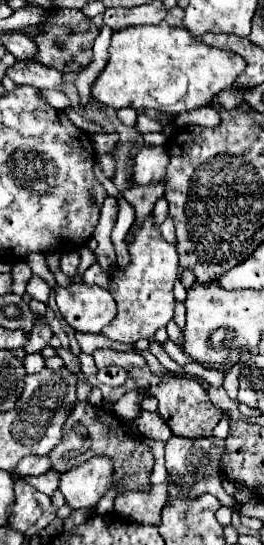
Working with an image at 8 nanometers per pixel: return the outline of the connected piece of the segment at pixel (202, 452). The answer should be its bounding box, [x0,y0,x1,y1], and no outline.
[165,436,225,492]

